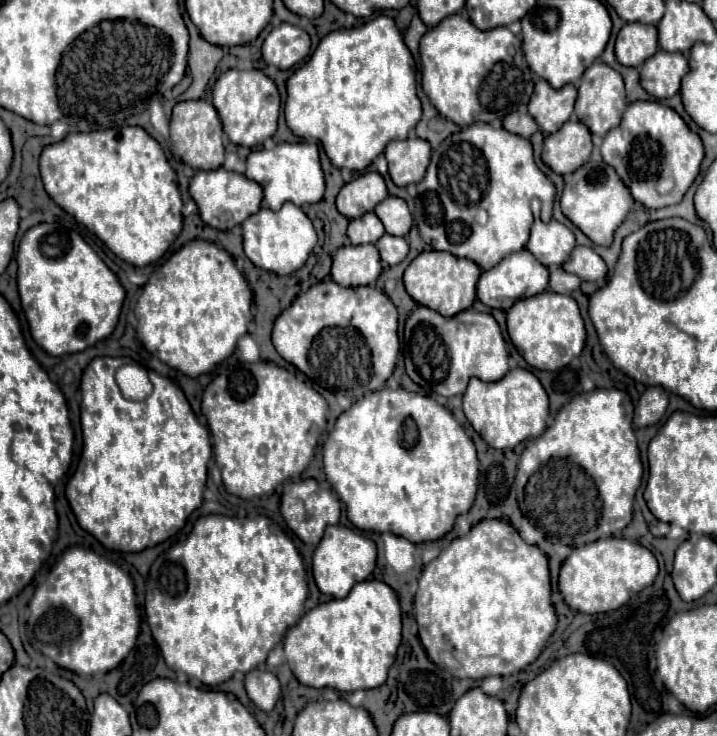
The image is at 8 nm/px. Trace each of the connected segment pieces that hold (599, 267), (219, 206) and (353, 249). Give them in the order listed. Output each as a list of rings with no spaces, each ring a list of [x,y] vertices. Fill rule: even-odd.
[[[578,245],[570,253],[570,257],[562,265],[562,269],[568,271],[568,273],[578,275],[582,281],[598,281],[598,279],[604,279],[606,277],[606,271],[608,271],[604,259],[598,253],[594,253],[594,249],[582,247],[582,245]]]
[[[222,167],[214,171],[196,171],[196,175],[190,181],[190,195],[198,205],[202,221],[220,231],[240,225],[246,217],[258,213],[262,205],[262,189],[260,185],[256,185],[256,181],[250,181],[244,175],[226,171]]]
[[[374,245],[340,247],[332,259],[332,281],[342,287],[374,285],[382,273],[380,253]]]

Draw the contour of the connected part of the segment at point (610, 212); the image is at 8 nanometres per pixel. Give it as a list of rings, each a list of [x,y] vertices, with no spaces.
[[[588,161],[580,169],[576,169],[572,175],[566,177],[566,187],[560,197],[562,213],[596,245],[608,247],[612,245],[614,231],[622,225],[626,219],[634,199],[628,193],[628,187],[616,177],[616,171],[610,165],[604,165],[604,161]]]

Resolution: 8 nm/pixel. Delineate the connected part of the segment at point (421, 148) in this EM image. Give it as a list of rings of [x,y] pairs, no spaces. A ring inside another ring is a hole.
[[[408,137],[404,141],[390,141],[386,151],[388,173],[398,187],[406,187],[410,183],[420,183],[426,167],[430,163],[430,145],[418,137]]]

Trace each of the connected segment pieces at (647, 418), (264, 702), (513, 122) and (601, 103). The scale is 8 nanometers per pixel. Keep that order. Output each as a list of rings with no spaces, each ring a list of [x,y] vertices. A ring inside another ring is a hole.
[[[648,387],[642,397],[638,399],[636,411],[634,411],[634,425],[636,427],[648,427],[662,419],[668,407],[668,395],[662,387]]]
[[[264,667],[250,671],[244,679],[244,687],[250,701],[262,711],[272,711],[280,697],[280,681]]]
[[[518,111],[516,113],[510,113],[508,117],[504,117],[502,125],[510,133],[516,133],[516,135],[520,135],[524,139],[530,139],[538,131],[536,121],[528,113],[518,113]]]
[[[602,61],[592,63],[584,71],[582,83],[578,87],[578,99],[576,99],[576,107],[574,107],[574,113],[576,113],[578,121],[588,127],[588,119],[590,119],[590,127],[588,127],[590,133],[604,137],[604,133],[608,133],[610,129],[620,125],[624,109],[626,109],[626,95],[624,95],[622,75]]]

